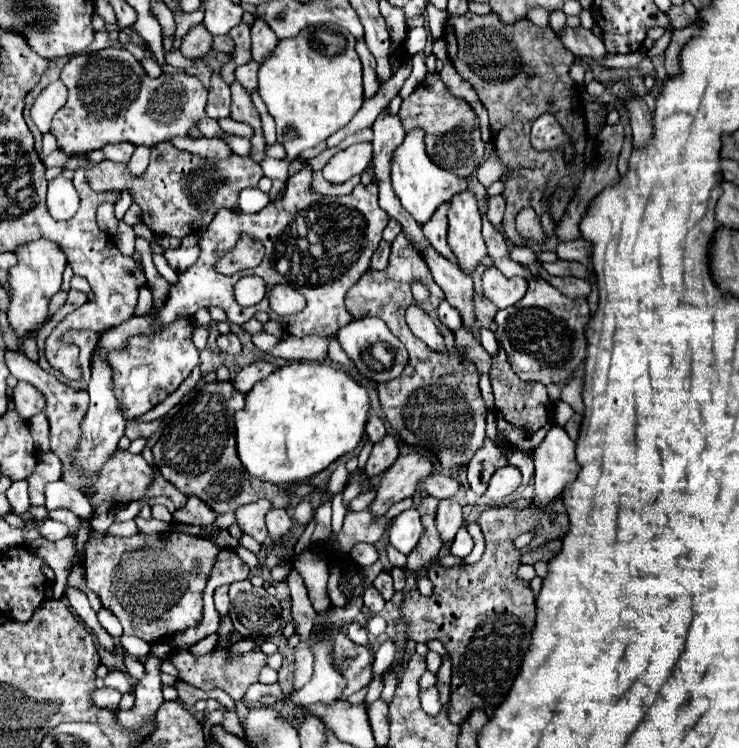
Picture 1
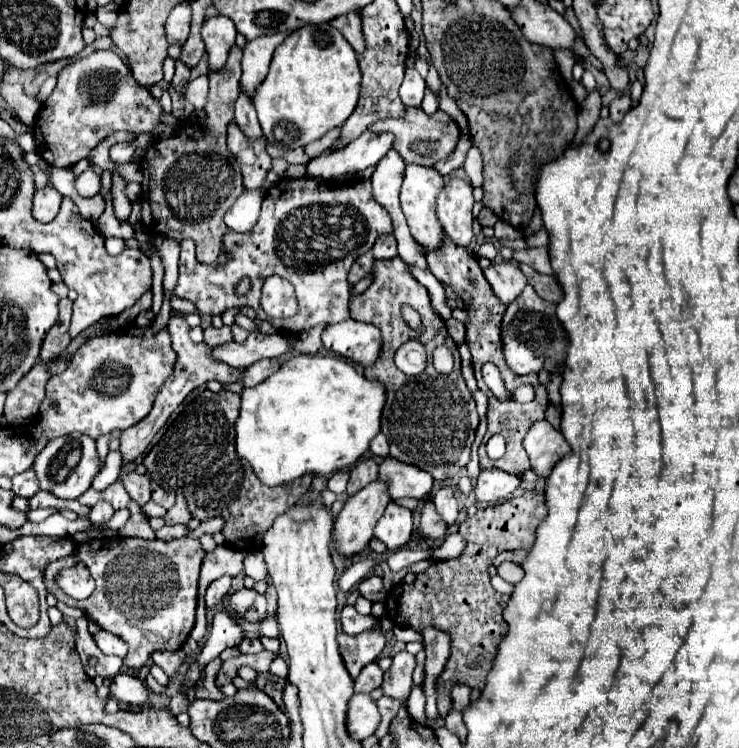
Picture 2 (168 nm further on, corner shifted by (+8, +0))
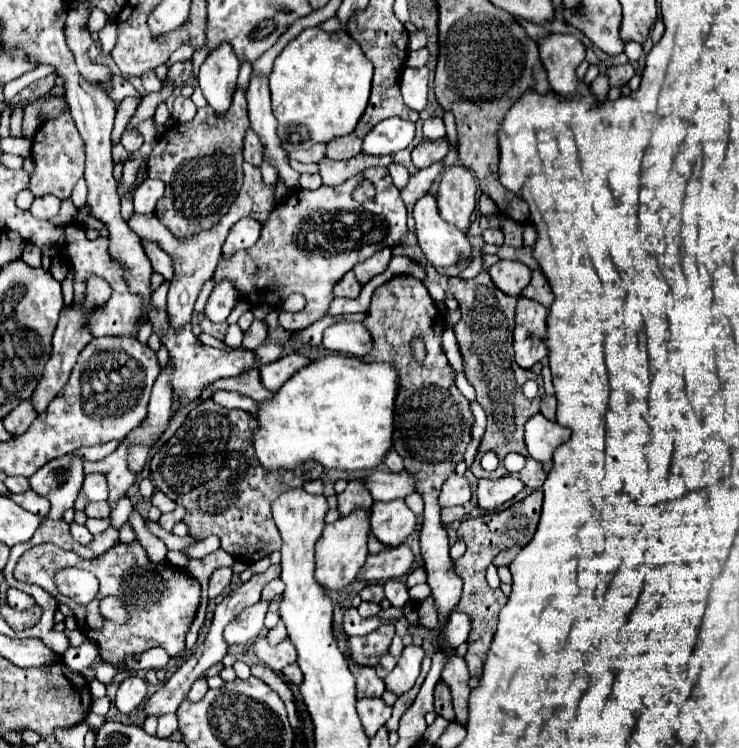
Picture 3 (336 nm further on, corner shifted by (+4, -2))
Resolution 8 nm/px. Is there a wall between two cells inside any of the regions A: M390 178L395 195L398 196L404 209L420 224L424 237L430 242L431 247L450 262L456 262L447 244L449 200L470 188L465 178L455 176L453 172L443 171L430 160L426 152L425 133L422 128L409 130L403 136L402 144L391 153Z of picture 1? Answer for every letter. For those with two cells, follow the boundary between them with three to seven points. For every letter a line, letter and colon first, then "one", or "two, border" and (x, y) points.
A: two, border (448, 203), (442, 203), (421, 227)

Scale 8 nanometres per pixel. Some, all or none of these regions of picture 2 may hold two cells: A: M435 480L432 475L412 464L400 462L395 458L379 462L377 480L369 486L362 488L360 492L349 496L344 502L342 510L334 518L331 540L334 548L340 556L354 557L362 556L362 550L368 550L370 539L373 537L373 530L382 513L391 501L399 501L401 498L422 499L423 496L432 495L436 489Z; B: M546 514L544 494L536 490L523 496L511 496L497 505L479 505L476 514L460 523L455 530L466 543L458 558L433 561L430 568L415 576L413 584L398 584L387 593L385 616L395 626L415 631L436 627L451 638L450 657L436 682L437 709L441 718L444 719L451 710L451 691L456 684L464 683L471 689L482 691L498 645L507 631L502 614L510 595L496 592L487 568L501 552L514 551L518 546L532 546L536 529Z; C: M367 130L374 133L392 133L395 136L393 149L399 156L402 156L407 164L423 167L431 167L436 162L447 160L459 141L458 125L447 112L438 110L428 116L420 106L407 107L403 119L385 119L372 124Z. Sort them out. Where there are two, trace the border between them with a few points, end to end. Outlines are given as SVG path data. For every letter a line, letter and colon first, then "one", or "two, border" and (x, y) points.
A: two, border (377, 480), (380, 479), (386, 485), (387, 494), (391, 500)
B: one
C: one

